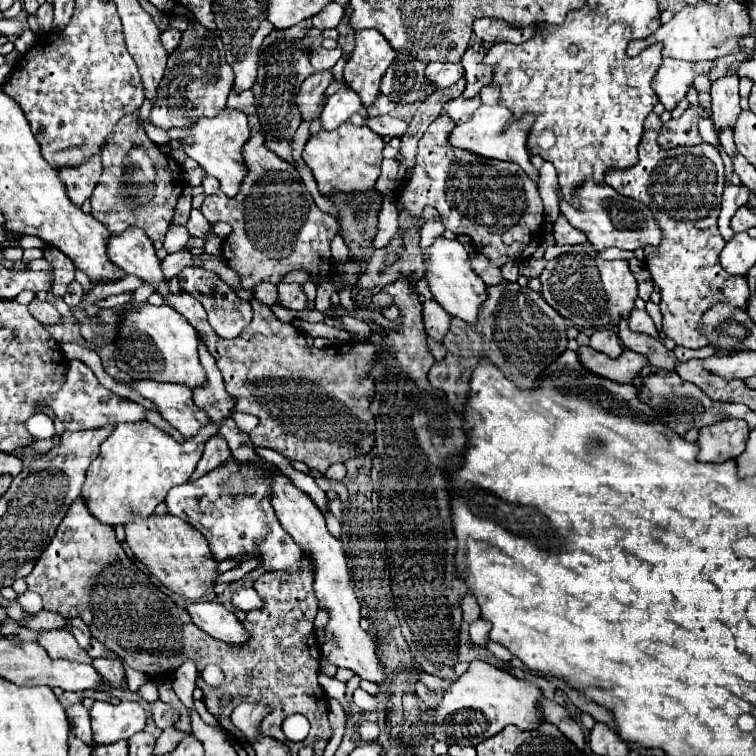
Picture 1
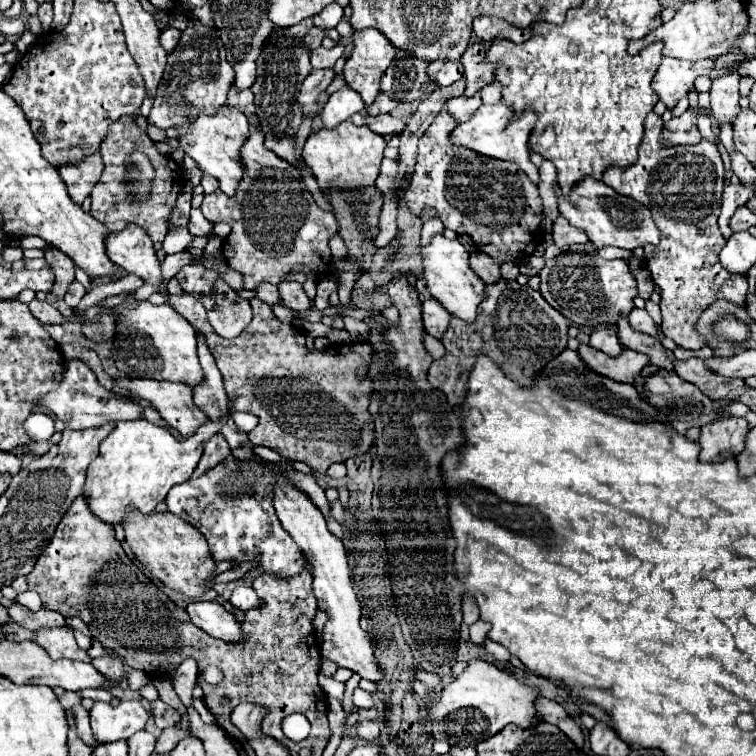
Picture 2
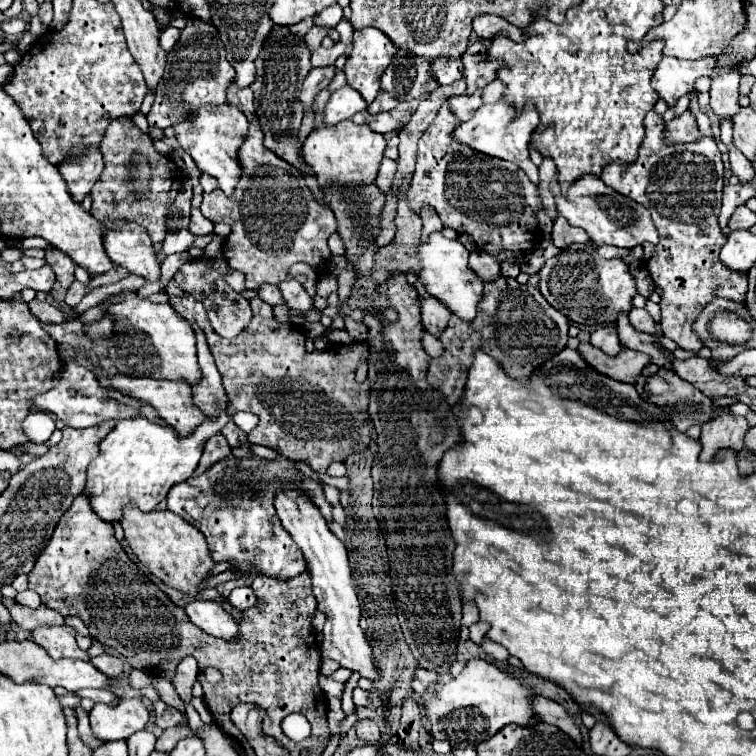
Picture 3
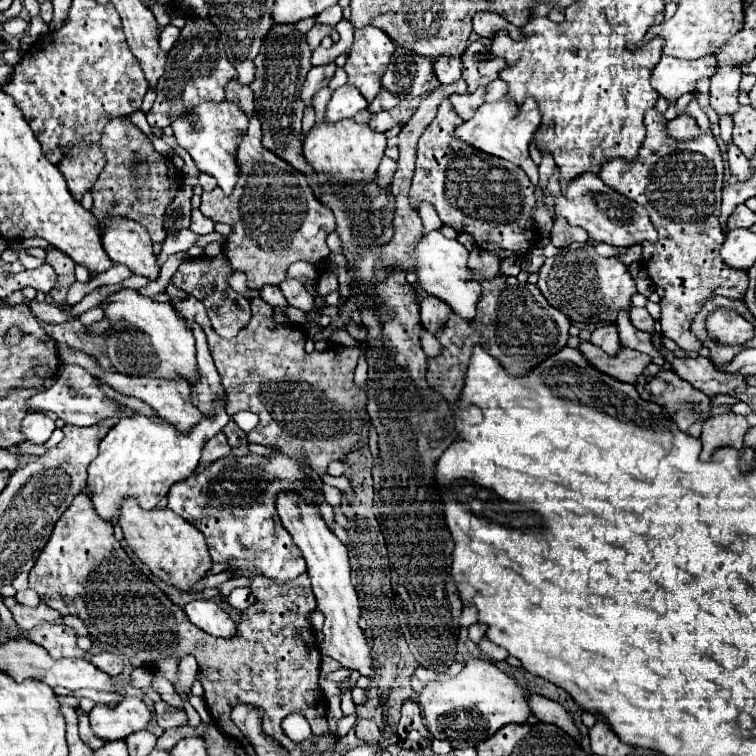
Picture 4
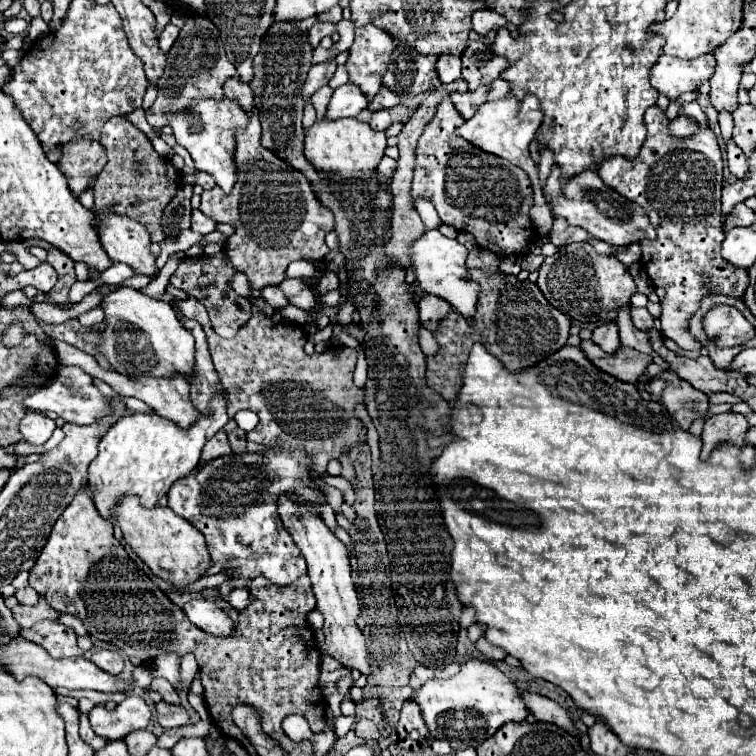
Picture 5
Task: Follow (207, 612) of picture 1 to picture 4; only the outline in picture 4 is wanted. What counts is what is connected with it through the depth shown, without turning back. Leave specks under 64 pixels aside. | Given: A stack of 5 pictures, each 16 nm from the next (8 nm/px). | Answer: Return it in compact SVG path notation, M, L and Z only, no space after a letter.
M192 600L184 606L190 622L216 638L232 638L238 632L236 622L214 600Z

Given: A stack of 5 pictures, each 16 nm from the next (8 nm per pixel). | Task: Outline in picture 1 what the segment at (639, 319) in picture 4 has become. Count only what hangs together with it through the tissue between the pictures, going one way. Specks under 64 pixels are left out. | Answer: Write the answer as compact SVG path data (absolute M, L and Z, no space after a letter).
M634 310L632 316L628 318L628 326L632 328L632 332L642 332L642 334L650 334L650 336L658 336L652 318L646 314L646 310Z

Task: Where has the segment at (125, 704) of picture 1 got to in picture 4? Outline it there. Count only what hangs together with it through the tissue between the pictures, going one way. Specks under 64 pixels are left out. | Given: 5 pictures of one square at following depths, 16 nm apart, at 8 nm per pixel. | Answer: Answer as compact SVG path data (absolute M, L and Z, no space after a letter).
M124 698L116 708L96 704L90 710L90 726L104 742L128 738L132 732L144 730L150 720L150 710L142 698Z

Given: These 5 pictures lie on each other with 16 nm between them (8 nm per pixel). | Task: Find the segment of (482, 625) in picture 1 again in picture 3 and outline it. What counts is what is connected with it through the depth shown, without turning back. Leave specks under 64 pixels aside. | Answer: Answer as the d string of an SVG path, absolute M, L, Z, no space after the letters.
M476 622L470 626L470 640L474 644L482 644L482 640L486 638L486 632L490 630L490 626L486 622Z

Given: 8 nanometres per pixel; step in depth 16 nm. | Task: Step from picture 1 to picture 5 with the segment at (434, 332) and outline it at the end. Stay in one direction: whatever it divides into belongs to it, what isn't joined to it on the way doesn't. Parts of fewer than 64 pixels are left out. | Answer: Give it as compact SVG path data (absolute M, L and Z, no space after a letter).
M432 294L420 298L418 308L420 308L420 322L422 322L422 326L432 330L432 332L448 316L448 312L452 310L446 300L440 300L438 296L432 296Z

